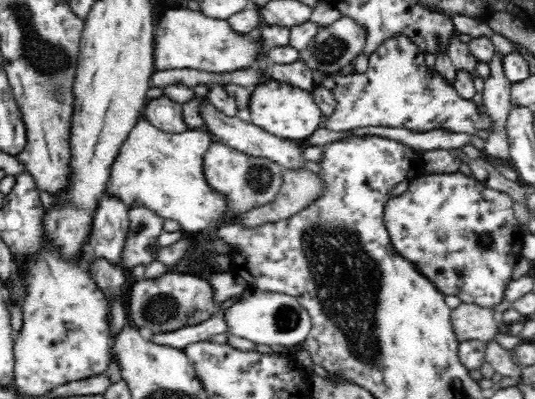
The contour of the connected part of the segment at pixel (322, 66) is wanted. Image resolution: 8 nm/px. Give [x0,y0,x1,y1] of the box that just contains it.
[297,16,365,75]

